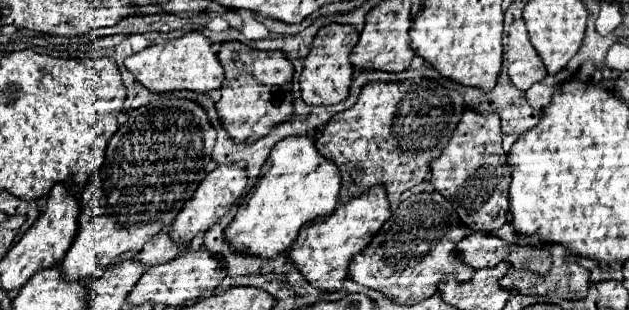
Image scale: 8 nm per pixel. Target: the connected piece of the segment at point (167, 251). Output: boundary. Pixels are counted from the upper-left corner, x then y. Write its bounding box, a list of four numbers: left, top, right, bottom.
[137,232,179,266]

